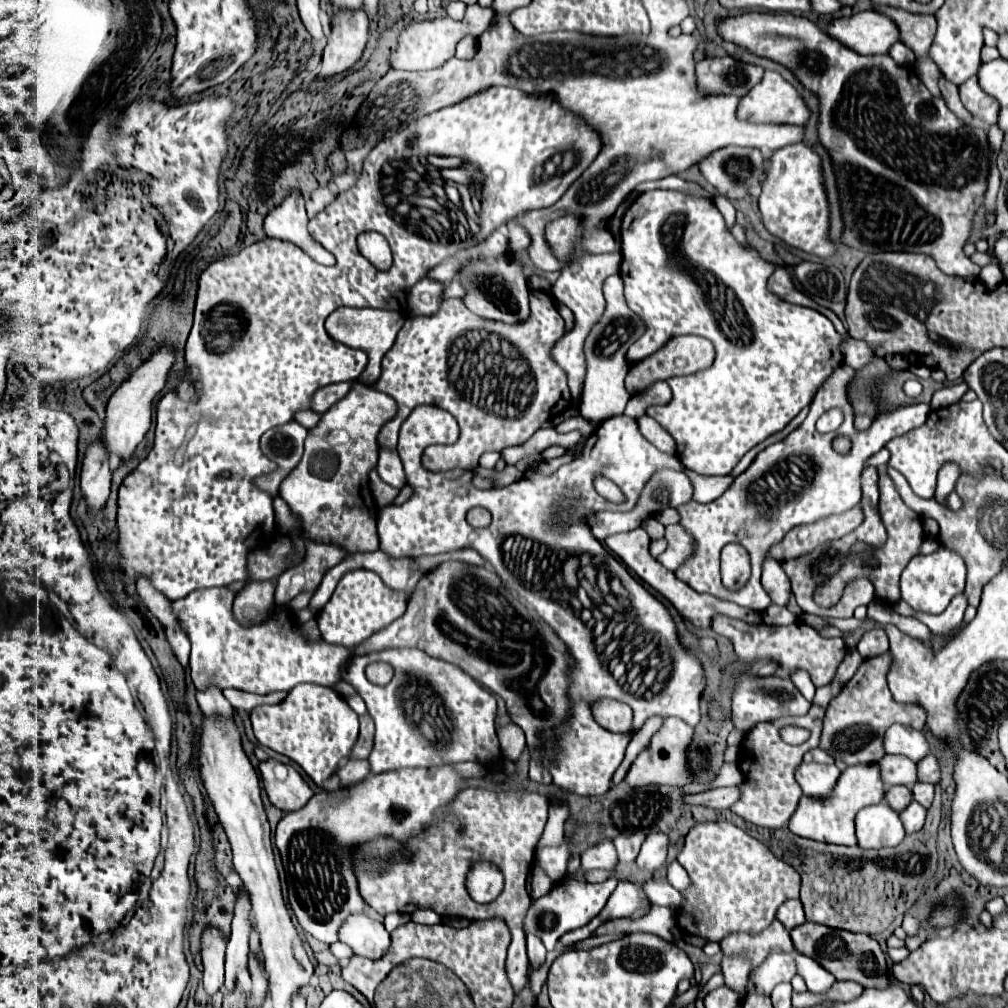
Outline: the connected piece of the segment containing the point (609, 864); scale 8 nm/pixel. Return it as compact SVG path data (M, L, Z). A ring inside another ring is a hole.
M603 840L597 846L591 846L581 854L581 864L585 870L593 870L593 868L611 870L615 862L617 862L617 852L611 840Z

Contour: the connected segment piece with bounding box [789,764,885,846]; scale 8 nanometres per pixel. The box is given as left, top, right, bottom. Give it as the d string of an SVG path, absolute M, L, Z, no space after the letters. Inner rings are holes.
M877 764L869 766L853 766L841 772L837 784L825 798L809 798L803 796L799 800L797 810L793 812L789 820L789 830L797 836L811 838L817 842L827 842L827 844L845 844L853 846L857 844L855 838L855 814L871 804L879 804L885 794L885 784L881 782L881 774L877 772Z

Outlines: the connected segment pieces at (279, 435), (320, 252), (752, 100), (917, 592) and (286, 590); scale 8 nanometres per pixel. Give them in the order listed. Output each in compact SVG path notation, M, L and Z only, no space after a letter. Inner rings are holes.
M295 420L275 426L261 436L261 450L263 454L273 460L279 472L273 472L273 480L269 486L259 486L261 490L277 496L277 486L285 474L289 474L303 454L303 440L307 436L307 428L297 424Z
M291 190L281 200L281 204L277 204L273 210L269 210L269 214L263 220L263 232L271 238L295 242L315 262L325 264L325 266L333 266L335 258L323 246L317 246L317 242L313 242L313 238L309 238L307 222L309 222L309 218L305 212L303 196L299 190Z
M765 70L763 80L759 84L753 86L753 90L749 90L749 94L745 94L739 104L737 104L737 118L741 120L749 120L749 122L769 122L769 124L791 124L791 126L801 126L807 122L809 118L809 110L805 106L805 102L801 100L801 96L797 94L797 90L785 82L777 72Z
M941 546L937 552L929 556L915 556L907 564L907 568L901 574L901 598L919 612L929 612L929 614L941 614L951 598L965 588L965 576L967 568L965 562L959 554L953 554L953 550Z
M307 542L307 554L303 562L295 568L289 568L281 578L277 578L275 604L287 604L301 592L313 592L327 570L343 560L343 548L333 544Z

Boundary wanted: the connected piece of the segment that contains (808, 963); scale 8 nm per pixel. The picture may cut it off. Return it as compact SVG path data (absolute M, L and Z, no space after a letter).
M797 954L795 962L797 962L797 974L801 978L805 978L809 992L823 994L833 986L833 982L835 982L833 974L829 974L825 968L821 968L817 962L813 962L813 958Z

